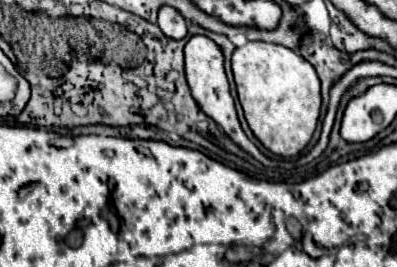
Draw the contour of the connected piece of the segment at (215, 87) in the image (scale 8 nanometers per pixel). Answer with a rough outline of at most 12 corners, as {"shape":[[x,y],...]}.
{"shape":[[193,36],[185,72],[199,108],[247,154],[269,160],[245,136],[221,48]]}

